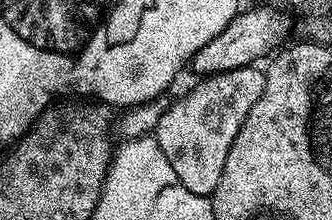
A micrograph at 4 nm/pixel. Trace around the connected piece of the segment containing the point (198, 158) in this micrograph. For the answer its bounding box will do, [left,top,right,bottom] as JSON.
[153,65,266,197]

